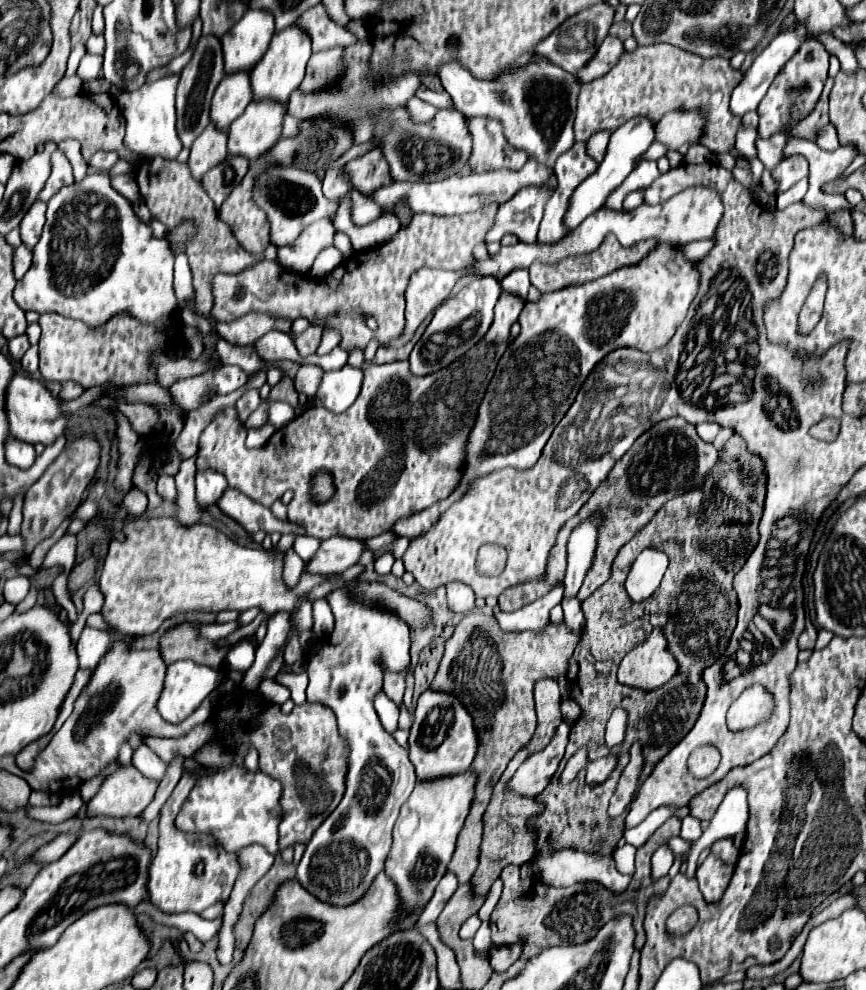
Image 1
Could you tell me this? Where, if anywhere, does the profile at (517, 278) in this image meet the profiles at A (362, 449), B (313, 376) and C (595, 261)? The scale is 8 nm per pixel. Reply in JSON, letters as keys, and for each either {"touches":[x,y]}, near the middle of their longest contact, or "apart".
{"A":{"touches":[514,294]},"B":"apart","C":{"touches":[528,276]}}

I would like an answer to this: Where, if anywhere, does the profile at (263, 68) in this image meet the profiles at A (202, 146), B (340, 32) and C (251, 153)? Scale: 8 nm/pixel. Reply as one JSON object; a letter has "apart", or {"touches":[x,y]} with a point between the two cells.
{"A":"apart","B":{"touches":[307,33]},"C":{"touches":[270,100]}}

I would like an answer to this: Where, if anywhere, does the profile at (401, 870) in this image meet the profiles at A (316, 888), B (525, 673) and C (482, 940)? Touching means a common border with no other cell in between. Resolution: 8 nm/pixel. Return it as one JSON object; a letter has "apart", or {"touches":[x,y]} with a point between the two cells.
{"A":{"touches":[394,825]},"B":{"touches":[466,817]},"C":"apart"}

